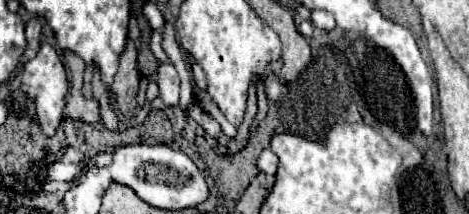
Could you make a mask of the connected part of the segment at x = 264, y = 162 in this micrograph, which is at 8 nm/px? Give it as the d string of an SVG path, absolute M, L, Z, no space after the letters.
M271 148L263 150L261 156L259 156L259 160L257 160L257 166L259 166L259 170L263 170L265 174L275 174L275 172L277 172L277 166L279 166L277 154L275 154Z

